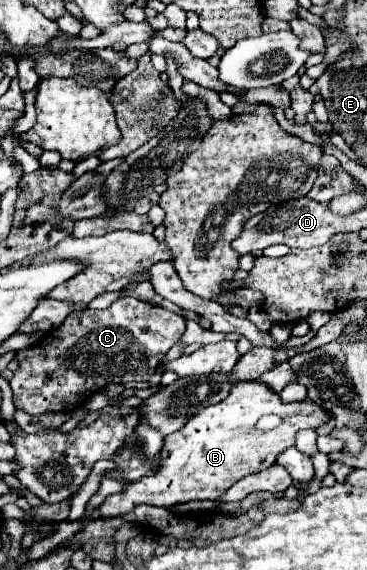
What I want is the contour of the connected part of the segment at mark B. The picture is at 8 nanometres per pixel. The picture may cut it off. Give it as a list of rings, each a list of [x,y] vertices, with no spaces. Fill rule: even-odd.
[[[237,382],[231,388],[231,392],[229,392],[229,396],[225,400],[221,400],[219,404],[209,406],[209,408],[201,410],[199,414],[191,416],[189,422],[181,430],[177,430],[177,432],[167,436],[167,456],[163,456],[161,468],[159,468],[159,472],[155,476],[141,478],[137,482],[125,482],[123,476],[119,476],[119,470],[105,472],[103,476],[111,476],[111,478],[119,480],[123,484],[123,490],[113,494],[113,496],[109,496],[95,510],[99,512],[101,518],[107,518],[107,516],[123,516],[127,512],[133,512],[133,508],[137,508],[139,504],[173,508],[177,504],[191,502],[191,500],[217,500],[229,486],[233,486],[243,476],[255,474],[255,472],[261,472],[261,470],[273,466],[277,454],[295,444],[297,430],[303,430],[303,428],[315,430],[325,420],[327,420],[327,414],[323,412],[323,408],[313,404],[313,402],[283,404],[281,398],[271,388],[267,388],[265,384],[259,384],[259,382]],[[263,416],[279,416],[281,422],[275,428],[261,428],[259,420]]]

